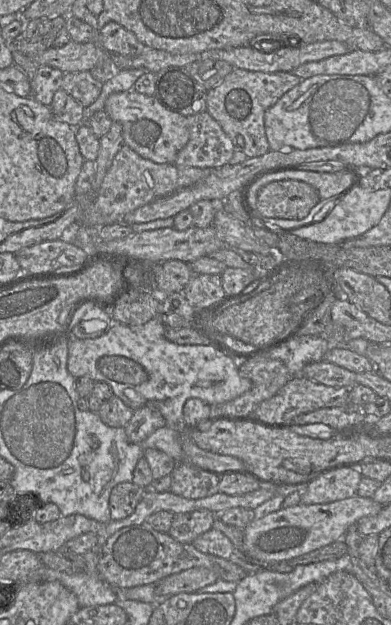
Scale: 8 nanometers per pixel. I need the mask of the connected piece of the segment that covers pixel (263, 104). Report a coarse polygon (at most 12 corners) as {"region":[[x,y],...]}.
{"region":[[235,68],[207,112],[249,158],[270,151],[265,113],[302,79]]}

